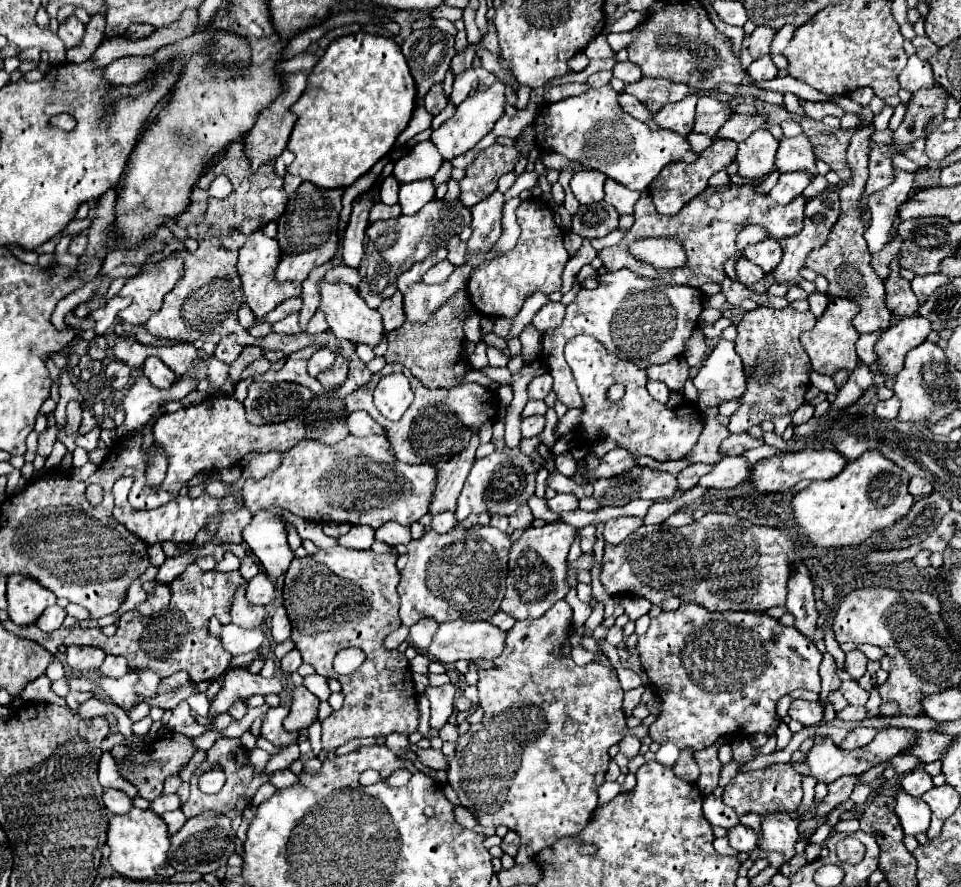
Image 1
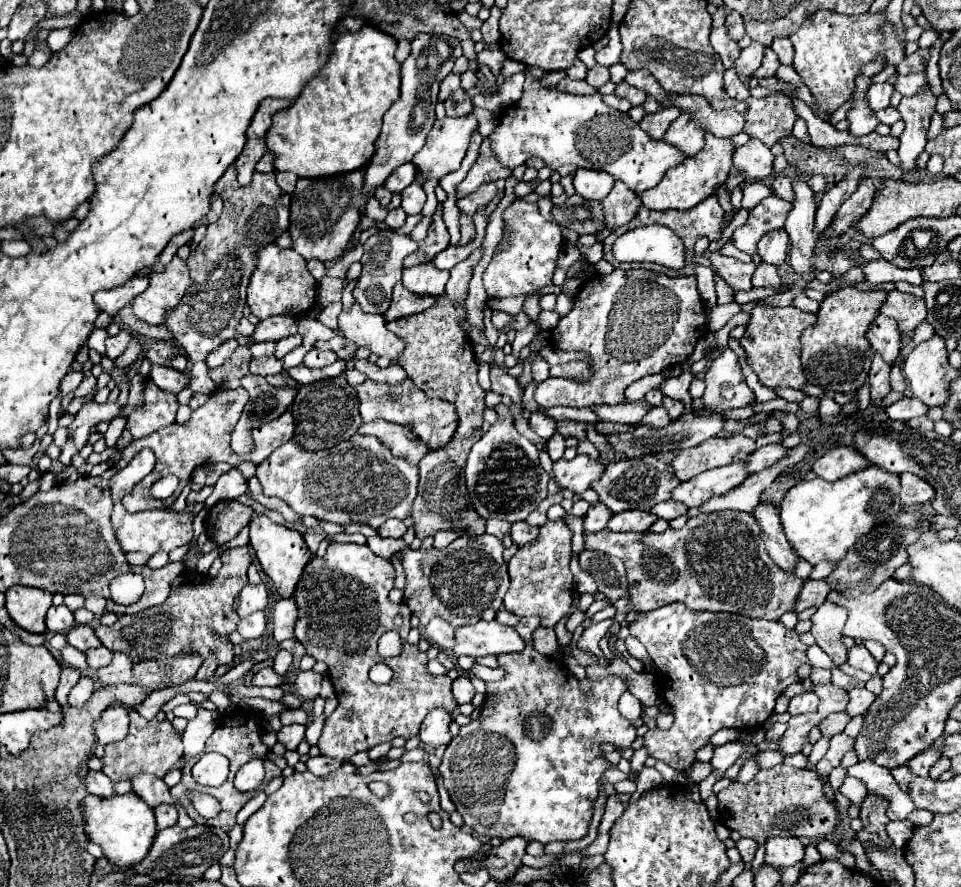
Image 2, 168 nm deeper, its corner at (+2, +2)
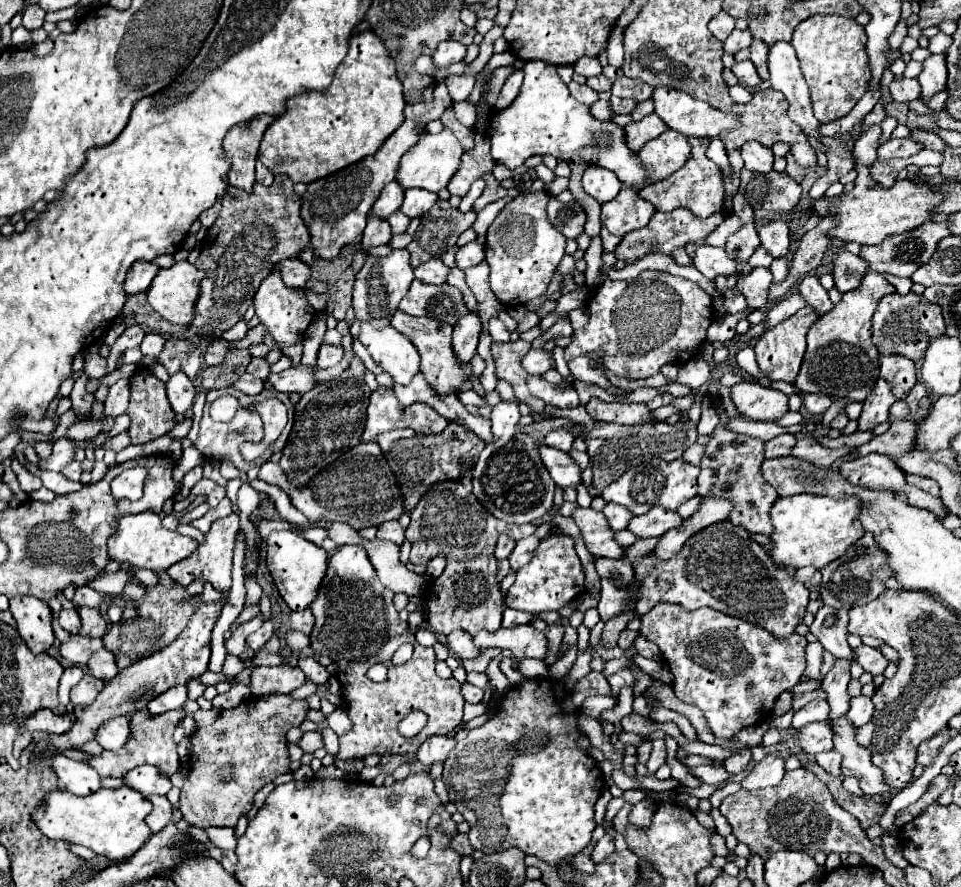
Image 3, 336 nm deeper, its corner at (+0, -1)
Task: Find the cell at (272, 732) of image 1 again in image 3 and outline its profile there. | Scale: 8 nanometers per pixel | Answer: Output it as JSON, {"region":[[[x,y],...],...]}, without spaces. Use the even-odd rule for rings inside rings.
{"region":[[[307,731],[303,733],[303,737],[299,739],[297,743],[305,753],[313,753],[315,749],[323,747],[323,739],[321,739],[321,733],[319,731]]]}

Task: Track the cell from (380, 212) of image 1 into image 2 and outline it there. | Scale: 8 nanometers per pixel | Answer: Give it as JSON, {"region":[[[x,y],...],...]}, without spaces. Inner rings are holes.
{"region":[[[393,208],[393,210],[389,210],[389,214],[385,218],[385,224],[389,228],[401,228],[405,224],[405,218],[407,218],[407,214],[403,212],[403,208]]]}

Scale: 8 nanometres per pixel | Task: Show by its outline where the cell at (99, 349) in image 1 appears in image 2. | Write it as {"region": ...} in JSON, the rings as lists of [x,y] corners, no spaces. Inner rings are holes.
{"region":[[[121,330],[117,336],[107,338],[107,340],[105,340],[107,356],[109,356],[111,360],[115,360],[117,356],[121,356],[121,354],[125,352],[125,348],[127,348],[129,340],[131,340],[131,332],[129,332],[129,330]]]}

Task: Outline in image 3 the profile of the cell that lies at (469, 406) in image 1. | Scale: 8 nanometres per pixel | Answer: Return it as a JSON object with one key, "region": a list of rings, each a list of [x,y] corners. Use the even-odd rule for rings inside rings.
{"region":[[[379,387],[371,393],[369,407],[367,407],[367,425],[363,433],[363,441],[375,439],[383,431],[403,429],[409,427],[419,435],[437,435],[447,427],[451,421],[439,415],[427,403],[411,403],[403,405],[393,389]]]}

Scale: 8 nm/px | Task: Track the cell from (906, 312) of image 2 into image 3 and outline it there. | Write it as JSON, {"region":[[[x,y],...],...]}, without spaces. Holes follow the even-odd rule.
{"region":[[[907,293],[907,295],[885,295],[875,313],[873,313],[873,343],[881,353],[899,353],[907,355],[911,361],[917,361],[923,357],[923,351],[927,349],[929,339],[943,335],[943,315],[941,307],[929,303],[923,295]]]}

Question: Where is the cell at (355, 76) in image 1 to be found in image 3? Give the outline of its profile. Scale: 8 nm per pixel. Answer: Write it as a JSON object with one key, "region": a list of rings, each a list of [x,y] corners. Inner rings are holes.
{"region":[[[373,31],[357,33],[349,39],[349,51],[347,57],[341,61],[341,65],[335,71],[335,79],[325,91],[313,91],[299,97],[293,97],[289,101],[287,111],[267,127],[261,149],[259,149],[259,161],[267,165],[275,175],[285,173],[295,183],[311,183],[315,179],[327,177],[347,165],[353,165],[361,161],[363,157],[375,155],[375,151],[381,147],[383,139],[395,131],[403,123],[403,109],[405,109],[405,97],[403,97],[403,83],[397,77],[395,59],[389,55],[387,47],[381,43],[381,39]],[[313,151],[339,151],[339,155],[315,155]]]}

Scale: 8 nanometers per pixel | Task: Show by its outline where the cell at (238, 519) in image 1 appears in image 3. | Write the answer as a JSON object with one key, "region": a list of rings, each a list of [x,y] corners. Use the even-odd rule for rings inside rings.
{"region":[[[231,513],[229,517],[217,519],[213,521],[209,533],[205,535],[205,543],[199,545],[199,549],[193,553],[193,557],[187,557],[179,563],[175,563],[175,567],[169,567],[169,577],[181,585],[189,585],[193,579],[203,577],[205,581],[209,581],[217,591],[227,591],[231,587],[231,563],[233,563],[233,543],[235,543],[235,535],[239,531],[239,517],[235,513]]]}

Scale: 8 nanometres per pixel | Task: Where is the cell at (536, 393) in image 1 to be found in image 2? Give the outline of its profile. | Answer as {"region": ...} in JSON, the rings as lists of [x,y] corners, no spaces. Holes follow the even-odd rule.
{"region":[[[531,352],[527,356],[527,360],[531,360],[531,370],[533,370],[535,382],[543,382],[549,378],[549,364],[545,362],[545,358],[539,352]]]}

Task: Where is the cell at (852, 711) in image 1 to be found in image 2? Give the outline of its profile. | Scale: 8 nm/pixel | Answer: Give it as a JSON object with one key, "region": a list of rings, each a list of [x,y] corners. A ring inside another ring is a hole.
{"region":[[[837,712],[837,714],[827,716],[827,718],[819,724],[819,730],[821,730],[823,736],[833,738],[835,734],[841,734],[841,732],[843,732],[843,728],[845,728],[845,724],[847,724],[849,720],[851,720],[851,718],[847,716],[847,712]]]}

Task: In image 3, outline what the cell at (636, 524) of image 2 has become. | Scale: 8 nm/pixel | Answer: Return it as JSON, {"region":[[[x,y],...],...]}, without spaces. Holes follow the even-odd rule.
{"region":[[[655,507],[645,515],[631,517],[627,529],[635,533],[637,537],[659,537],[667,533],[669,529],[677,527],[681,523],[681,517],[675,511],[667,511],[663,507]]]}

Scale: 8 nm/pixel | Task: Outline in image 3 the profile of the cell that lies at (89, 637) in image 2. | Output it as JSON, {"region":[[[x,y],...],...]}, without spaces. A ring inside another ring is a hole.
{"region":[[[83,607],[83,609],[79,609],[79,617],[81,617],[79,635],[83,635],[83,637],[97,637],[97,639],[101,639],[105,635],[107,623],[101,617],[99,611],[89,609],[89,607]]]}

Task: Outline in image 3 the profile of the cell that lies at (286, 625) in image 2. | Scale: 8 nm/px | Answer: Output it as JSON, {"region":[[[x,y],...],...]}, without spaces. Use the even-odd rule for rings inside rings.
{"region":[[[309,609],[293,611],[291,617],[289,617],[289,629],[291,629],[291,631],[301,631],[301,633],[305,633],[305,635],[311,633],[313,623],[315,623],[315,619],[313,619],[313,615],[311,615]]]}

